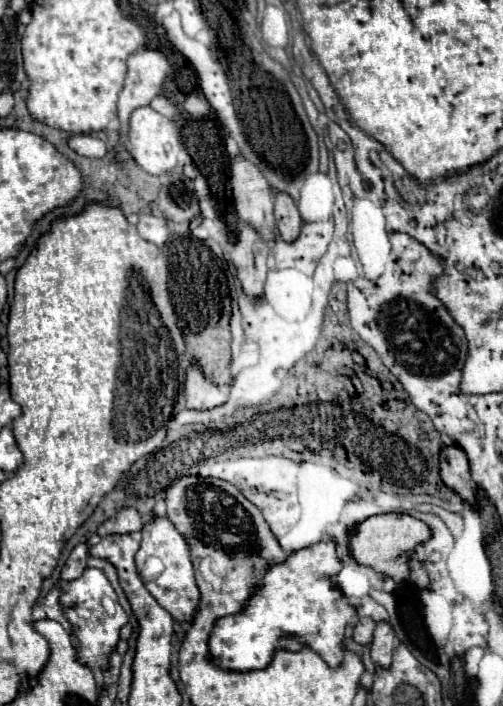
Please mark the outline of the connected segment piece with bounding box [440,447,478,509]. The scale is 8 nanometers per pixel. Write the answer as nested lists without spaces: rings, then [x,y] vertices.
[[[444,447],[440,455],[440,473],[446,487],[456,491],[464,503],[470,507],[478,507],[476,503],[476,485],[470,477],[468,459],[460,447]]]

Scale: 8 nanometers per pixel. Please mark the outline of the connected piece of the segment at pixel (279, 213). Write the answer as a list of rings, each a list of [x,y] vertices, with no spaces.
[[[288,193],[274,195],[274,215],[276,215],[276,227],[280,231],[280,237],[284,241],[294,241],[300,233],[302,217],[292,197],[288,197]]]

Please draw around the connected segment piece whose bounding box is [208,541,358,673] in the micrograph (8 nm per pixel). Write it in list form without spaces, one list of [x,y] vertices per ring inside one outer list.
[[[320,541],[312,547],[292,551],[284,563],[272,565],[260,587],[246,601],[244,609],[234,615],[220,617],[210,633],[210,659],[216,667],[226,671],[256,671],[266,669],[278,649],[300,651],[310,647],[328,667],[342,665],[344,659],[344,631],[354,623],[358,609],[344,601],[334,583],[336,573],[342,569],[342,559],[336,555],[334,541]]]

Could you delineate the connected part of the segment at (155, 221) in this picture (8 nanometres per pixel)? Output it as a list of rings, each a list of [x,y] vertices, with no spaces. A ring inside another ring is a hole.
[[[140,215],[138,221],[138,233],[140,237],[144,237],[150,243],[156,243],[158,247],[162,247],[168,239],[168,225],[164,217],[156,217],[156,215]]]

